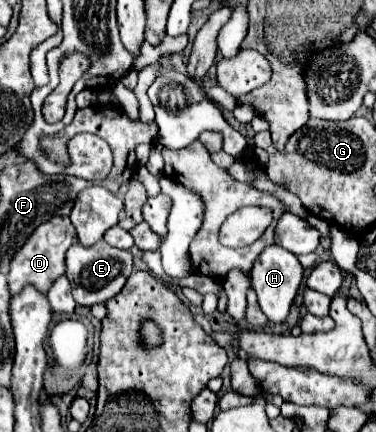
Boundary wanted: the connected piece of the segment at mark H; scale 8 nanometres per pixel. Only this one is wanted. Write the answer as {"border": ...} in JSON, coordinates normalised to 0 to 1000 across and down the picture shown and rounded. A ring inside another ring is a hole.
{"border":[[[715,567],[699,576],[694,595],[684,595],[673,623],[668,623],[668,660],[684,674],[694,720],[710,729],[721,748],[753,748],[758,734],[769,729],[774,701],[785,692],[785,678],[795,669],[795,655],[806,646],[806,618],[790,604],[779,586],[742,567]]]}

